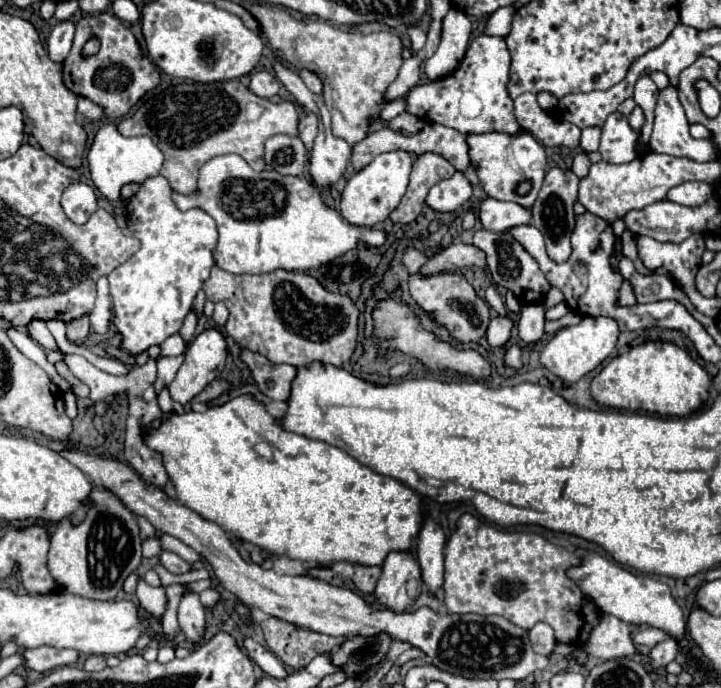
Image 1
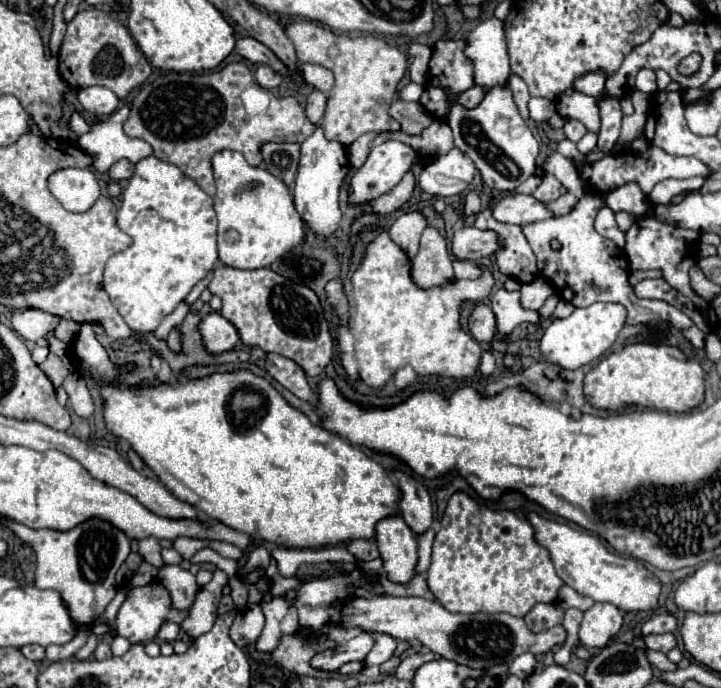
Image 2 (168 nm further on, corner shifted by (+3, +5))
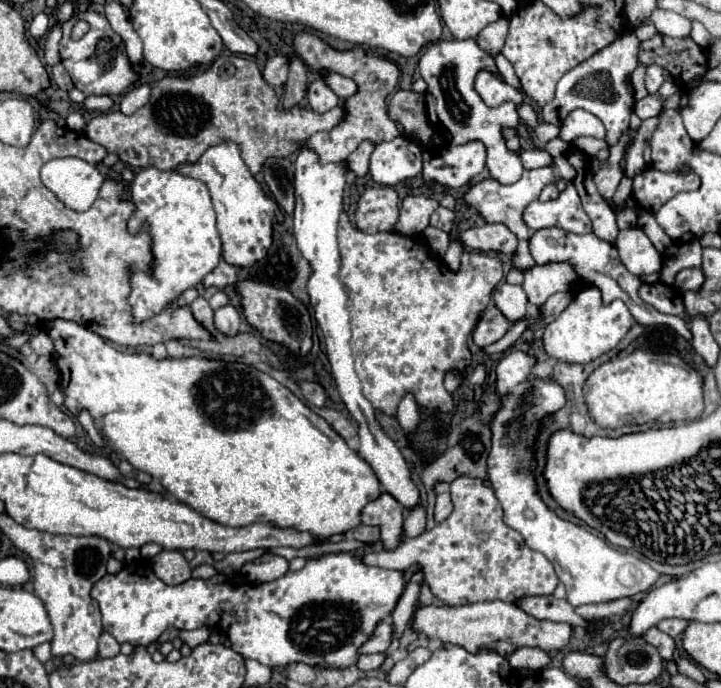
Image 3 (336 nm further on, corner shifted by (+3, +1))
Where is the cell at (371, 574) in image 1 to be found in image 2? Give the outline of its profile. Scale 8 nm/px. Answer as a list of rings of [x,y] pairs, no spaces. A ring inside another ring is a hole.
[[[354,539],[348,543],[348,551],[354,553],[360,561],[368,561],[368,559],[378,557],[376,539]]]

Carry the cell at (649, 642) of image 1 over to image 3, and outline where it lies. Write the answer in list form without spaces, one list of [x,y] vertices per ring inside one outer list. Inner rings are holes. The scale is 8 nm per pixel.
[[[662,619],[656,627],[664,633],[668,633],[670,637],[676,637],[688,627],[688,621],[684,621],[684,619]]]

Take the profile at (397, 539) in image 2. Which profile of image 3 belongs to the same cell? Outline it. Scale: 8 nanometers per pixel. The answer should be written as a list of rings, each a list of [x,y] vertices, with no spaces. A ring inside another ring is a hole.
[[[384,493],[376,501],[370,501],[362,511],[362,523],[380,529],[380,539],[386,551],[394,551],[402,545],[404,515],[402,505],[392,495]]]

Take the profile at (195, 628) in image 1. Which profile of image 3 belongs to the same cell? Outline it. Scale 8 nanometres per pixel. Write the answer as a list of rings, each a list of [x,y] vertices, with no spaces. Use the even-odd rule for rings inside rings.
[[[162,551],[152,559],[152,569],[158,579],[168,585],[180,585],[190,579],[190,565],[178,551]]]

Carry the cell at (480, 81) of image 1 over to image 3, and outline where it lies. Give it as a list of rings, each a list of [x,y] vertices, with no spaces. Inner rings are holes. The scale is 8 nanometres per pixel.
[[[500,17],[496,23],[490,23],[488,27],[484,27],[478,37],[476,37],[476,43],[488,51],[492,57],[496,57],[502,47],[504,47],[504,39],[506,39],[506,33],[508,33],[508,17]]]

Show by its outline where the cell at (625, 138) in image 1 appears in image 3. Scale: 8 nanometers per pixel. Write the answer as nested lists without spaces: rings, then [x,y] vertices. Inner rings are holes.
[[[630,31],[622,33],[612,45],[594,53],[590,59],[586,59],[584,63],[580,63],[578,67],[568,71],[558,81],[556,97],[548,105],[542,107],[544,121],[560,125],[570,111],[574,111],[576,107],[582,107],[584,111],[590,111],[604,123],[606,143],[616,145],[620,135],[628,129],[628,121],[630,121],[630,113],[632,113],[632,105],[634,105],[634,93],[632,93],[630,83],[626,83],[626,77],[638,67],[638,59],[636,59],[638,45],[640,45],[640,41],[634,33],[630,33]]]

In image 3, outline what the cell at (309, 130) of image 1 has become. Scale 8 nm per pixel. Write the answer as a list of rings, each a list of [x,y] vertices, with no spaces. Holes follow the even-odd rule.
[[[322,79],[314,81],[310,87],[308,87],[308,103],[312,107],[312,111],[316,113],[326,113],[330,109],[334,109],[336,105],[340,105],[340,99],[326,87],[326,83]]]

